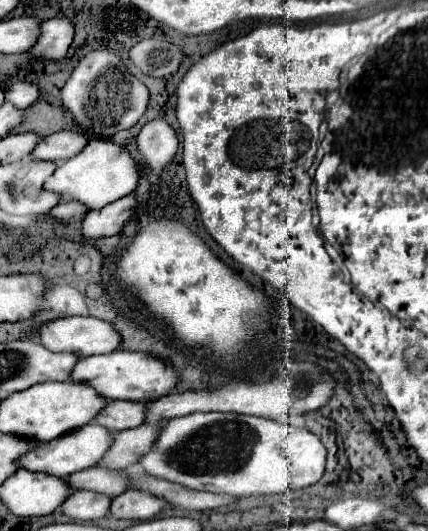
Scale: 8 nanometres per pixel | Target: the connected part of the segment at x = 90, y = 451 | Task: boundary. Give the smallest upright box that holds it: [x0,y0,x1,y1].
[17,422,113,478]

